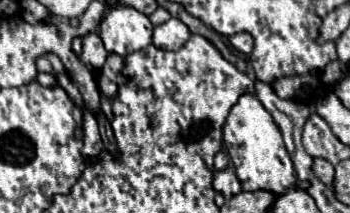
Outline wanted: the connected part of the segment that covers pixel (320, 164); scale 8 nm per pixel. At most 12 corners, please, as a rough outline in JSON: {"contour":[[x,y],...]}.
{"contour":[[313,159],[313,173],[325,185],[333,183],[333,165]]}

